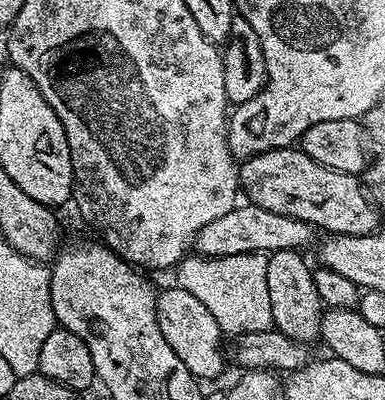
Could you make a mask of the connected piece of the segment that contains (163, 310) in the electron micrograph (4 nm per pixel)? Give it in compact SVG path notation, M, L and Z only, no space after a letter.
M171 285L159 292L156 297L156 320L158 329L162 329L162 337L166 337L166 345L178 353L178 361L190 369L190 373L197 381L216 379L224 371L226 351L220 348L222 332L218 321L214 321L214 313L194 297L194 293L186 293L178 285Z

